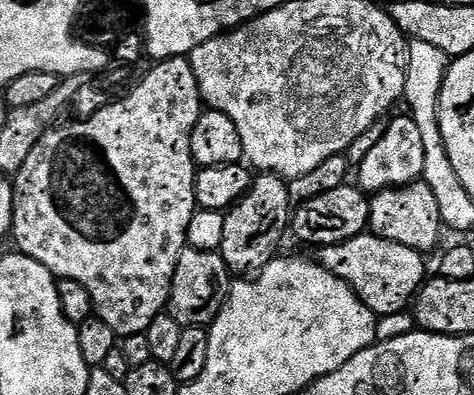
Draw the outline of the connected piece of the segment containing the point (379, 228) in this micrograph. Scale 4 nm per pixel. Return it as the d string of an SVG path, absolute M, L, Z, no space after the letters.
M422 180L370 195L367 225L370 233L381 240L393 240L393 244L405 244L405 248L420 252L433 249L439 242L439 230L444 229L441 208L437 208L437 196L433 196L433 188Z

